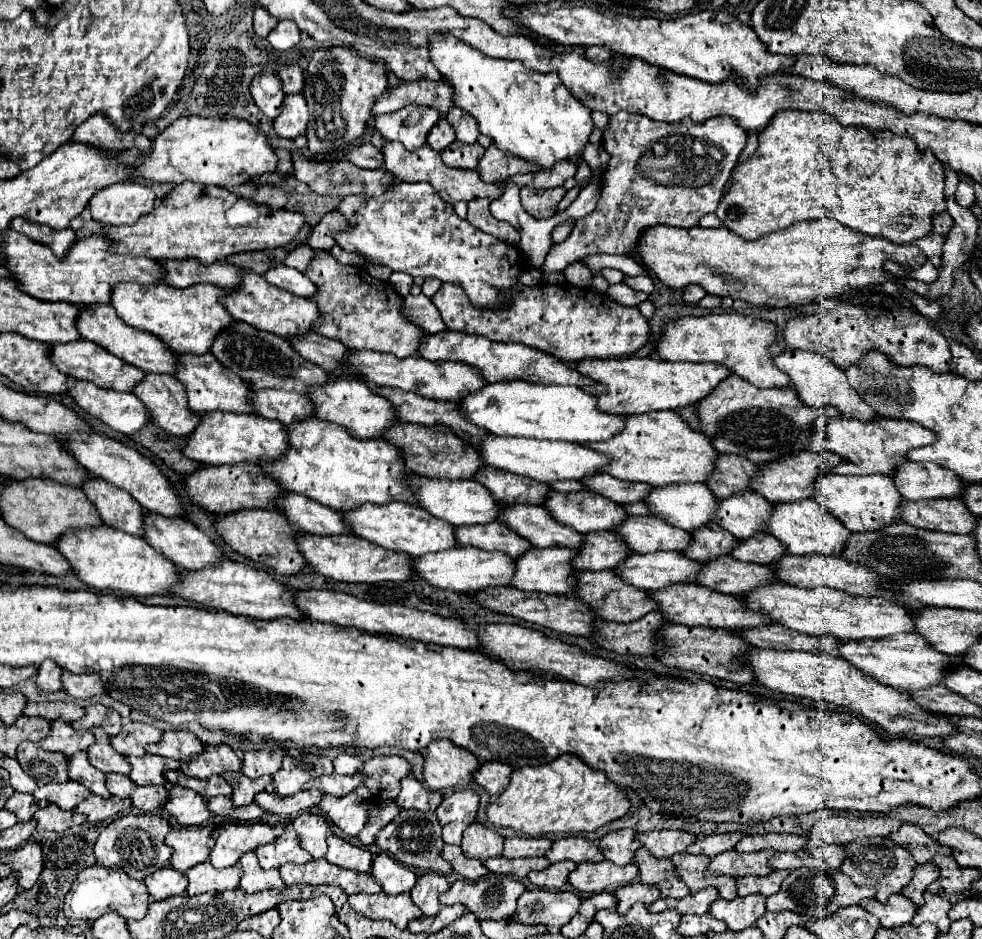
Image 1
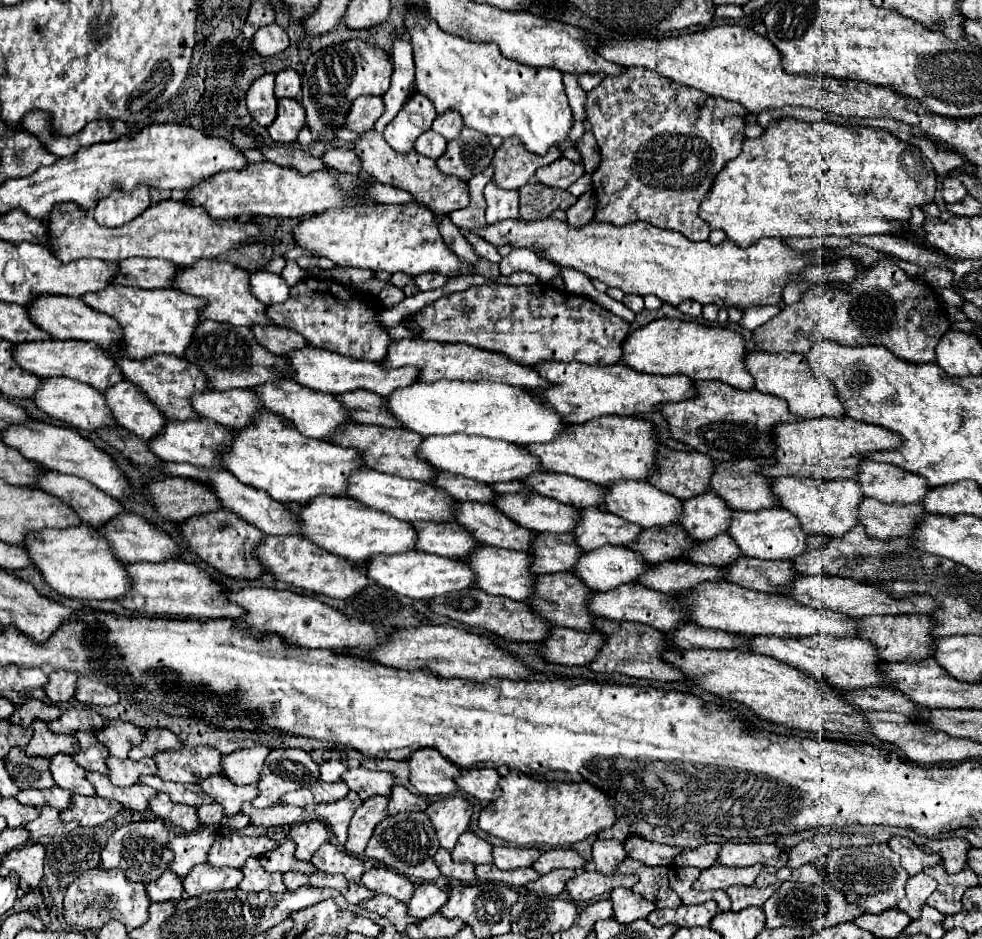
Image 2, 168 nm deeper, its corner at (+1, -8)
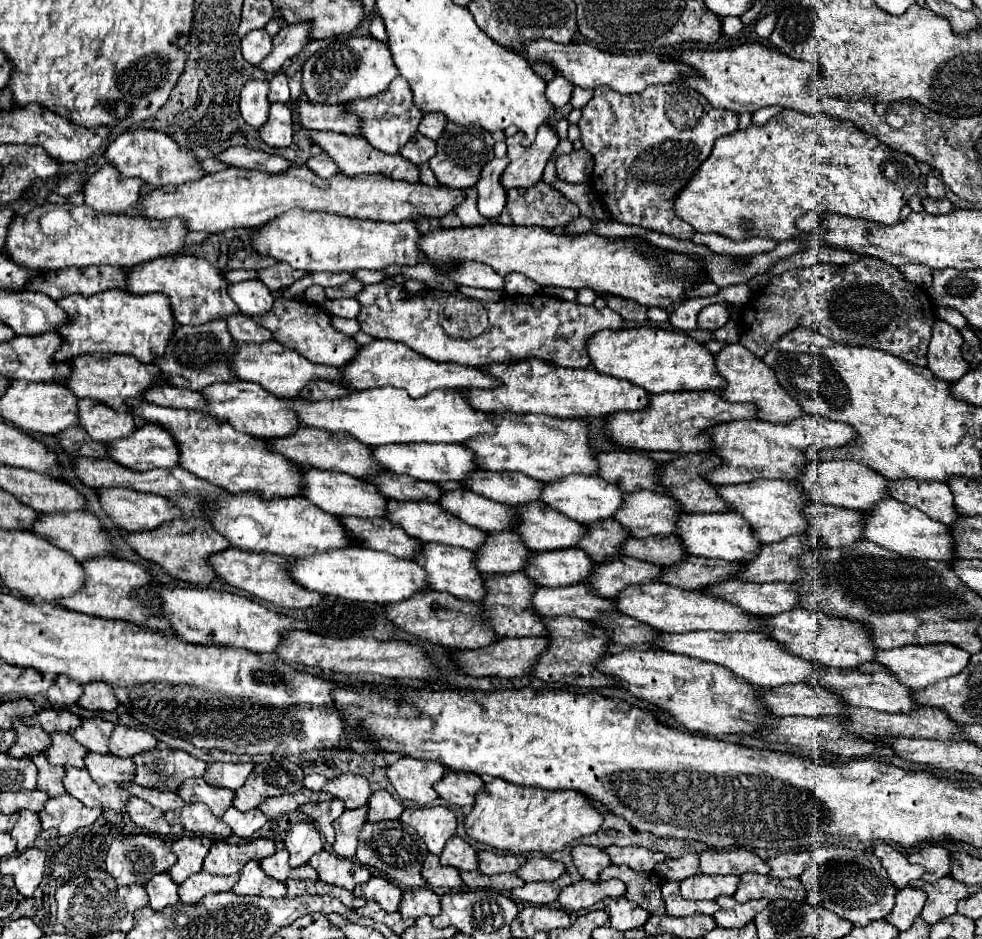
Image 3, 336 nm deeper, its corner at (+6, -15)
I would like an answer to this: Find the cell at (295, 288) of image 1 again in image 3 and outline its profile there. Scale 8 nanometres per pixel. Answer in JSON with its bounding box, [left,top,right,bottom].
[227,279,275,317]

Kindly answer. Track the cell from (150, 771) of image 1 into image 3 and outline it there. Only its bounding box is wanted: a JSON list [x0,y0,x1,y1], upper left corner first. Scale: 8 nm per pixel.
[85,753,135,785]

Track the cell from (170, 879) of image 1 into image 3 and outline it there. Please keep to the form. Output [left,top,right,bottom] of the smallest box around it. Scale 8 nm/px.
[145,873,179,911]

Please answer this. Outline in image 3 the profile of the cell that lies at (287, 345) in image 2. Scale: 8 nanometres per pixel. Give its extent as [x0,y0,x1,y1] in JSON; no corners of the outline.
[227,313,271,343]

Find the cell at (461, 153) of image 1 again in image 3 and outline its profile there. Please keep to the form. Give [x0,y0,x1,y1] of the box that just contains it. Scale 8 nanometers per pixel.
[429,123,493,189]

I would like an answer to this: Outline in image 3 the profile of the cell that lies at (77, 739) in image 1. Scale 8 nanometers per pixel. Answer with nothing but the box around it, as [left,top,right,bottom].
[7,719,51,757]

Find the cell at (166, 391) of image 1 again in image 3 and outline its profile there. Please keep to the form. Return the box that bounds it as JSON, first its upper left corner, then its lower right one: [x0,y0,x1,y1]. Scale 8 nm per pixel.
[77,399,135,443]

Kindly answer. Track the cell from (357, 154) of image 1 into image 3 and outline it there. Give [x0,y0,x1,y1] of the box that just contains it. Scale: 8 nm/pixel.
[305,153,339,177]

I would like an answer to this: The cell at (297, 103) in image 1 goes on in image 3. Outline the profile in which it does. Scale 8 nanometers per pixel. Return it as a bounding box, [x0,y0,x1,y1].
[259,103,293,147]

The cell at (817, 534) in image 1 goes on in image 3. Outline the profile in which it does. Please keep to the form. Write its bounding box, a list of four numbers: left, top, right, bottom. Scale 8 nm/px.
[675,511,761,561]

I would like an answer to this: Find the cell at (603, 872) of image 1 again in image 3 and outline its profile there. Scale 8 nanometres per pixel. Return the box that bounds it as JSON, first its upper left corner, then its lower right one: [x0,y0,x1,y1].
[559,879,625,911]

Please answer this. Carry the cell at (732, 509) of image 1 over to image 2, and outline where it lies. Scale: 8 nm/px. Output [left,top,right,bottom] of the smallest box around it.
[680,492,732,540]

